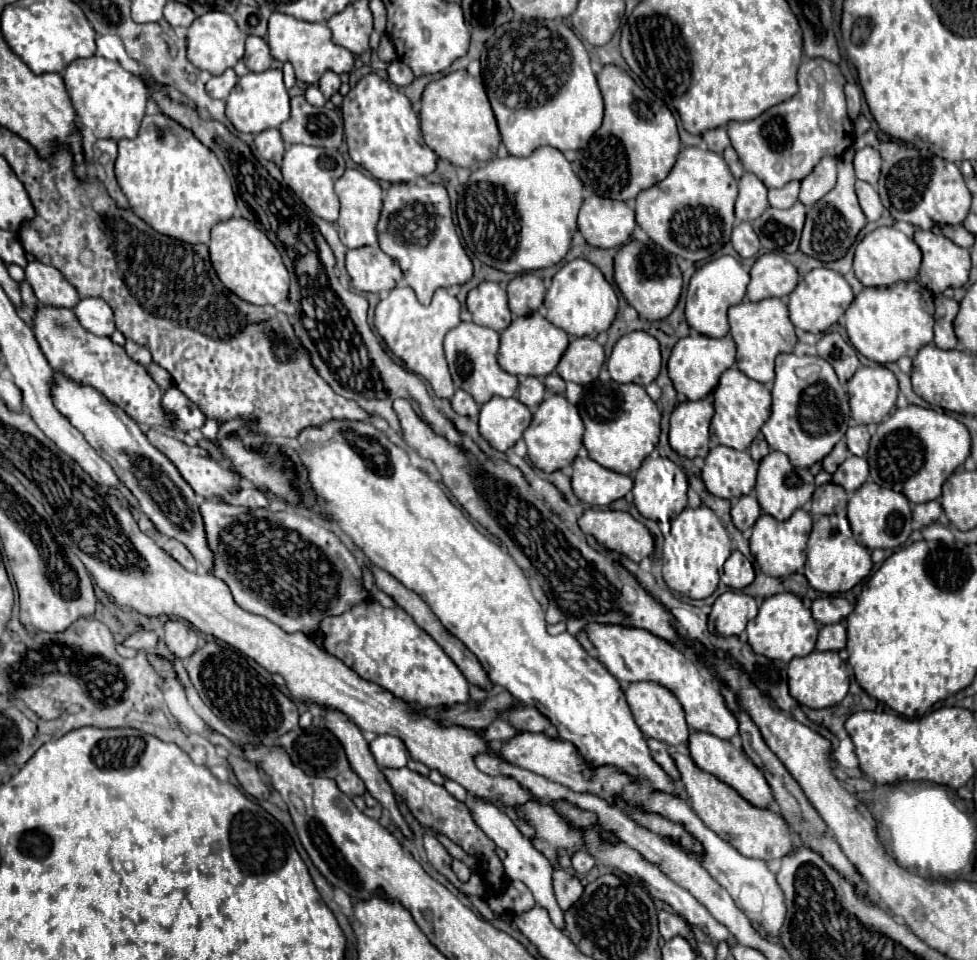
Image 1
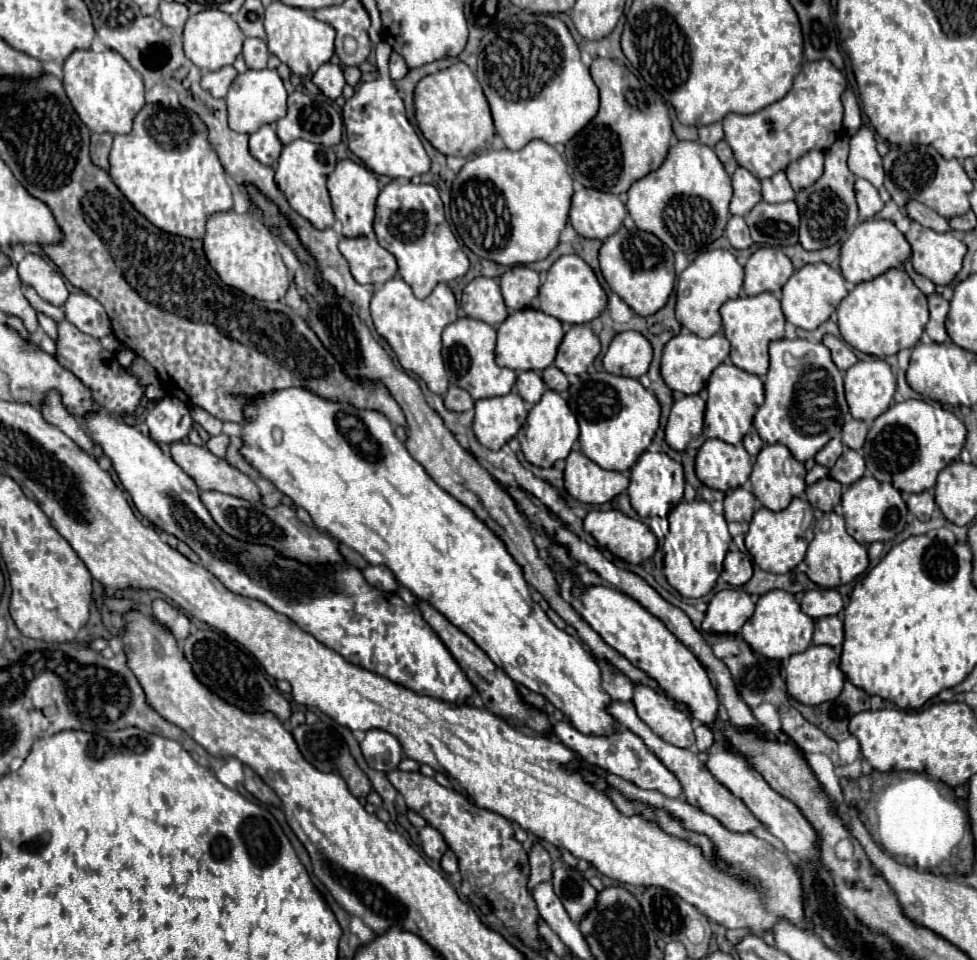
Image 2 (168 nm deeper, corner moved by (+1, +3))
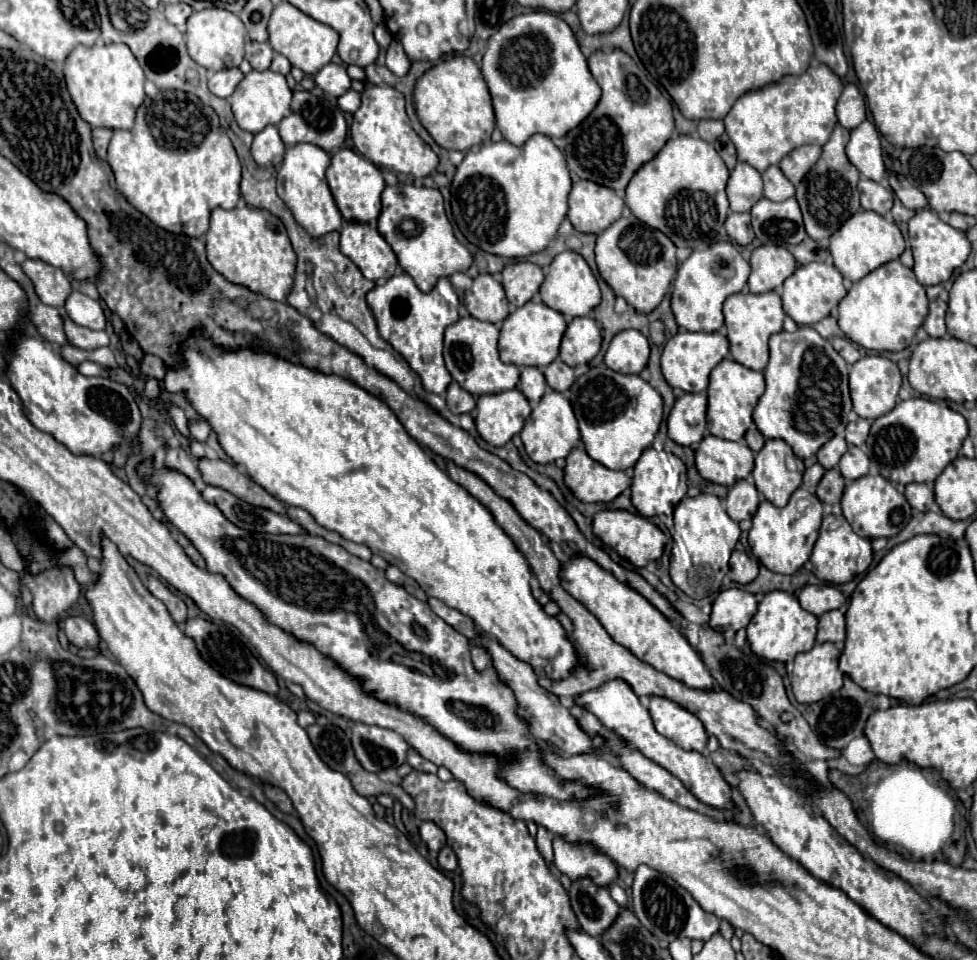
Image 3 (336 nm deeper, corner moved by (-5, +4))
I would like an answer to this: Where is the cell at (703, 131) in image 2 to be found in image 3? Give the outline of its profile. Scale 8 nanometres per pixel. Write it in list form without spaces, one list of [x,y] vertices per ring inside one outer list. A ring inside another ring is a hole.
[[[700,121],[698,123],[698,133],[700,133],[700,137],[704,139],[704,141],[708,141],[708,143],[714,143],[722,133],[724,133],[724,123],[722,121]]]

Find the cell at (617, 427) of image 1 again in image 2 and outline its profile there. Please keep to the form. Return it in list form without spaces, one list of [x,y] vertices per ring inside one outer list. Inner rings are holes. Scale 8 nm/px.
[[[590,370],[580,382],[570,386],[568,406],[580,426],[582,454],[604,470],[624,472],[634,466],[638,456],[650,446],[660,426],[660,404],[656,396],[638,380]]]

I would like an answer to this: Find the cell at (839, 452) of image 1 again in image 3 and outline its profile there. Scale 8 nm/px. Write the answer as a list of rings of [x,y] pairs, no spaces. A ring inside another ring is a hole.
[[[836,435],[836,437],[832,437],[824,447],[820,447],[820,451],[816,453],[816,457],[818,457],[818,463],[820,463],[822,467],[834,469],[834,467],[838,465],[840,457],[844,455],[844,451],[848,451],[848,443],[846,443],[844,437]]]

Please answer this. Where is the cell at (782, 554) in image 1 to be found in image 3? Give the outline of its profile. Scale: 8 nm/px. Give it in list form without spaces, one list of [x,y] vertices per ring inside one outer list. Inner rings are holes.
[[[802,487],[798,491],[794,491],[794,495],[790,497],[786,507],[774,507],[770,501],[762,501],[754,519],[752,519],[752,529],[748,533],[748,543],[752,553],[758,557],[758,561],[774,571],[774,573],[796,573],[808,559],[812,553],[812,547],[818,539],[818,529],[820,529],[820,521],[822,521],[822,513],[820,513],[820,505],[814,499],[814,495],[810,495],[808,491],[804,491]],[[800,499],[810,499],[812,505],[816,507],[808,507],[804,513],[798,509],[798,501]]]

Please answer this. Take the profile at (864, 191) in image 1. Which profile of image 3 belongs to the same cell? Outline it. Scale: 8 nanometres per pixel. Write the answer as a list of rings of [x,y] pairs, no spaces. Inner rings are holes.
[[[862,177],[858,183],[858,191],[862,209],[876,211],[878,215],[886,215],[892,209],[892,193],[884,189],[880,183]]]

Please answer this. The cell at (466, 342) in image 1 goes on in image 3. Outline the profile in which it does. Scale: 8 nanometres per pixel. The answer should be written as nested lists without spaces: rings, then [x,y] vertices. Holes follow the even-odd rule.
[[[462,317],[460,321],[446,327],[444,335],[444,361],[454,381],[460,383],[468,393],[496,395],[500,391],[510,391],[520,381],[520,369],[516,365],[506,365],[498,357],[498,337],[500,331],[494,323],[480,321],[474,317]]]

